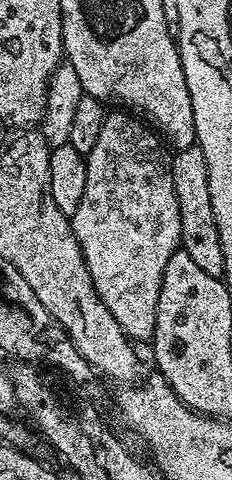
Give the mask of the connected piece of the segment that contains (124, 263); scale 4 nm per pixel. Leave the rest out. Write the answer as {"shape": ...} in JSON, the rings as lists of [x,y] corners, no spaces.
{"shape":[[[108,113],[106,120],[101,124],[101,133],[97,135],[97,144],[93,144],[93,148],[85,155],[87,171],[85,172],[85,192],[81,196],[81,204],[77,204],[77,212],[73,212],[69,216],[71,227],[77,236],[77,244],[81,244],[81,252],[85,256],[85,264],[89,268],[93,288],[97,288],[97,296],[101,296],[101,304],[105,304],[105,308],[109,308],[109,312],[113,312],[113,320],[117,320],[117,324],[121,324],[121,328],[127,333],[128,339],[134,340],[136,343],[150,343],[154,339],[157,296],[161,296],[161,276],[165,276],[165,264],[169,264],[169,256],[173,256],[173,252],[180,249],[181,246],[179,241],[181,212],[177,208],[177,192],[173,192],[173,172],[171,171],[169,154],[163,151],[162,145],[164,146],[164,143],[161,141],[160,135],[146,121],[136,117],[134,113]]]}

